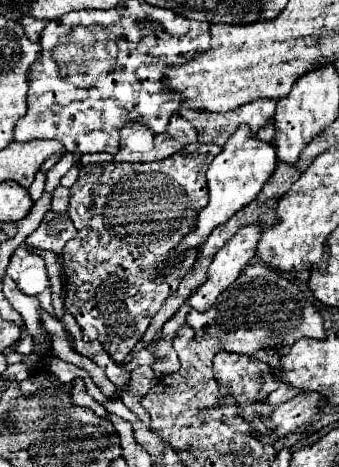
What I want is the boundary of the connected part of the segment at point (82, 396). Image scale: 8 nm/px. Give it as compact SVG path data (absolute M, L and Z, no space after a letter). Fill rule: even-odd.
M74 378L72 384L70 384L70 400L76 404L76 406L86 406L86 408L92 408L98 416L102 418L108 418L108 412L102 404L98 404L88 392L86 392L86 386L84 386L84 380L82 378Z

